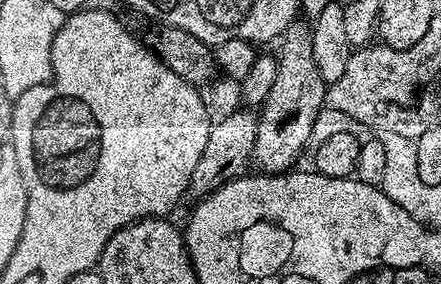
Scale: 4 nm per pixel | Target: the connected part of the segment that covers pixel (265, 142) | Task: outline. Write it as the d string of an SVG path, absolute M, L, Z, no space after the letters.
M298 17L291 25L287 25L283 38L280 40L281 52L276 52L277 72L275 85L271 85L271 93L267 93L264 103L259 108L257 124L259 131L255 133L255 147L252 162L258 163L265 173L284 173L294 166L293 163L309 147L309 139L313 136L315 117L327 103L327 85L323 77L319 77L319 68L315 66L315 57L311 46L312 26L304 18Z

